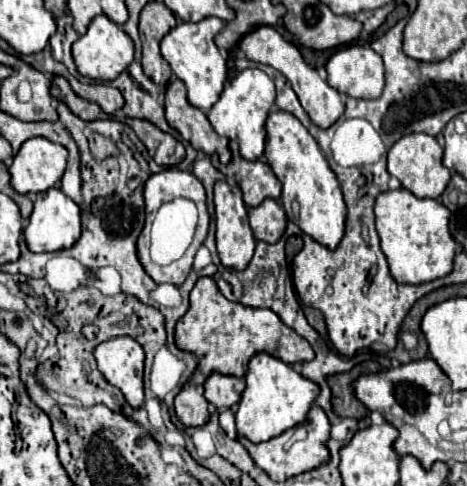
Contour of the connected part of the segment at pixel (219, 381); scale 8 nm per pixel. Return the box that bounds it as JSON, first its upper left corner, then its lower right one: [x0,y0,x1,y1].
[205,372,243,408]

